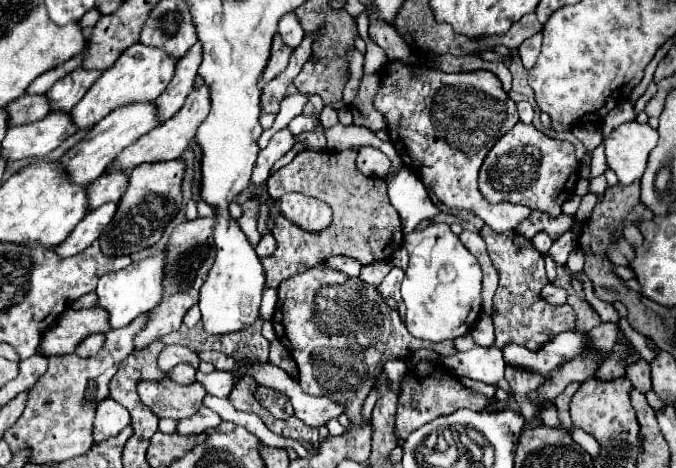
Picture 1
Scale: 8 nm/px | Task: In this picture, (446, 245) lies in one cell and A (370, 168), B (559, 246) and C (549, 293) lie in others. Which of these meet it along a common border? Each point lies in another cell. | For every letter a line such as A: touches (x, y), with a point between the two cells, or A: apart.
A: apart
B: apart
C: apart

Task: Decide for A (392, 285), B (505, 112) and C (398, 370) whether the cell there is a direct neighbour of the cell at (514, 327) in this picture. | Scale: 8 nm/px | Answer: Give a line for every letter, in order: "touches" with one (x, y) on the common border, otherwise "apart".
A: apart
B: touches (496, 231)
C: apart

